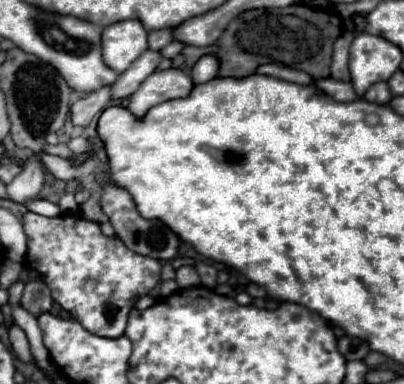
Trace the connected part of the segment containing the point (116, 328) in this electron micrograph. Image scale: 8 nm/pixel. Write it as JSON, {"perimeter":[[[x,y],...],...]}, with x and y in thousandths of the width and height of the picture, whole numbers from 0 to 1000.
{"perimeter":[[[82,549],[57,560],[57,596],[67,607],[67,695],[97,711],[97,727],[126,753],[131,779],[191,831],[205,857],[230,872],[260,883],[290,883],[309,872],[309,852],[319,836],[324,810],[334,805],[334,784],[354,768],[369,768],[384,742],[399,732],[399,685],[379,669],[344,664],[309,643],[295,617],[255,612],[245,581],[220,576],[191,560],[141,560],[141,565],[106,565]]]}

